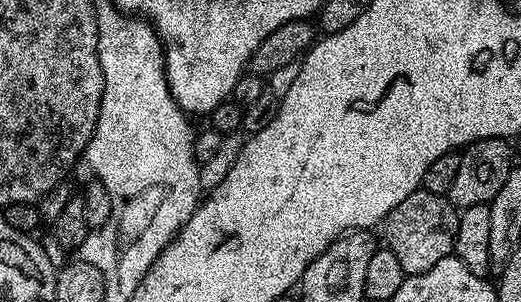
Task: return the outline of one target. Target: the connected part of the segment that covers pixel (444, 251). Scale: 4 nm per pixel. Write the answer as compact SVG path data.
M423 189L410 193L410 197L402 201L402 205L398 205L388 214L383 224L382 230L388 238L387 250L398 257L405 276L426 273L434 269L438 261L449 258L455 252L459 220L457 208L444 195L436 195Z

